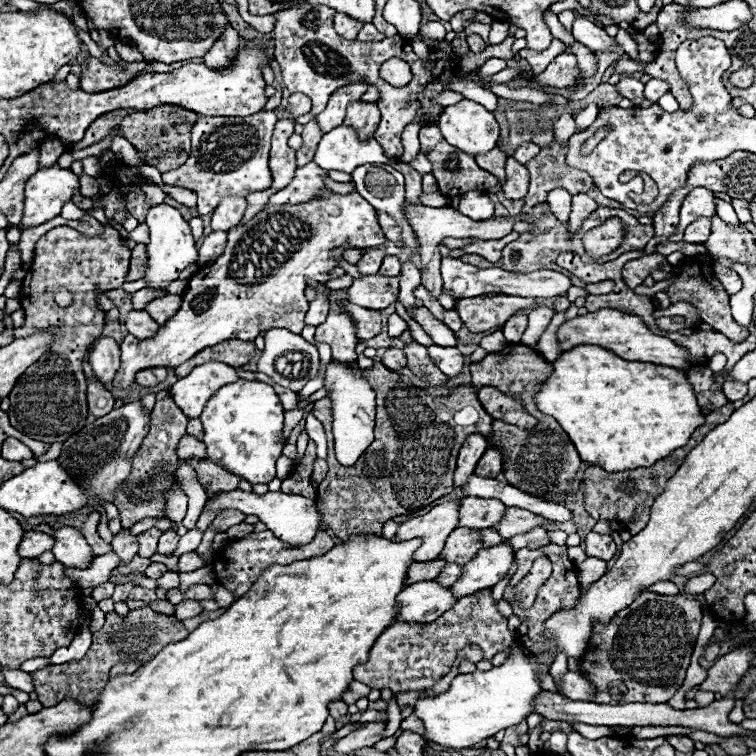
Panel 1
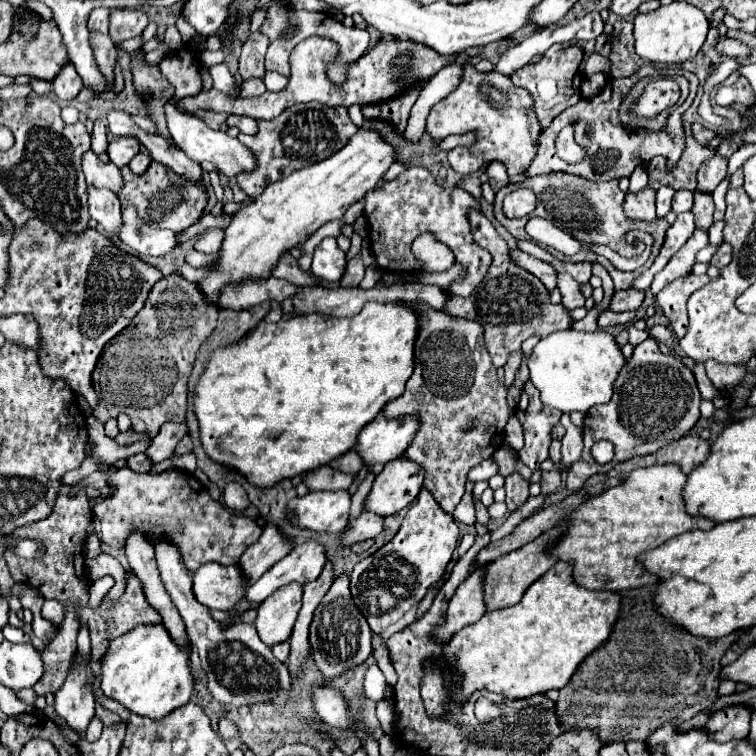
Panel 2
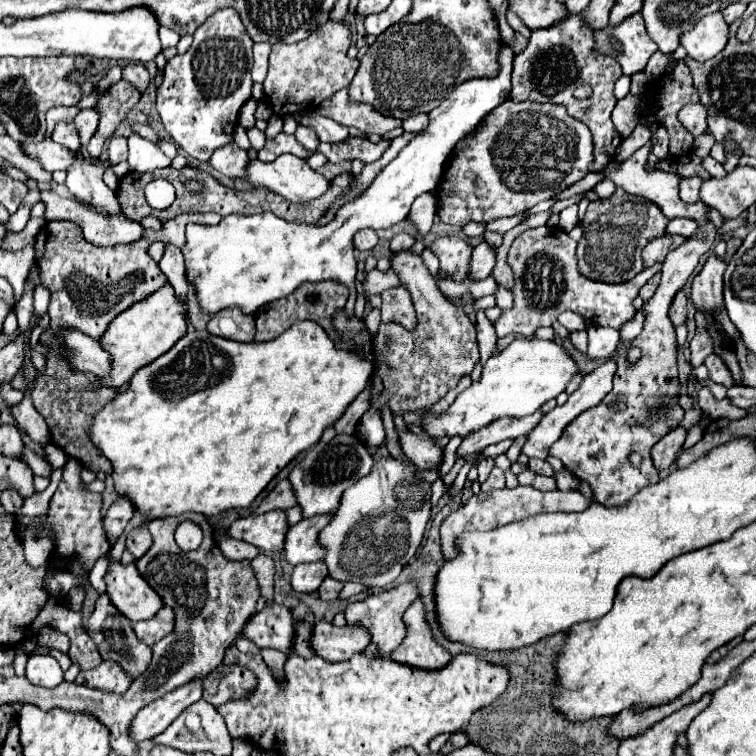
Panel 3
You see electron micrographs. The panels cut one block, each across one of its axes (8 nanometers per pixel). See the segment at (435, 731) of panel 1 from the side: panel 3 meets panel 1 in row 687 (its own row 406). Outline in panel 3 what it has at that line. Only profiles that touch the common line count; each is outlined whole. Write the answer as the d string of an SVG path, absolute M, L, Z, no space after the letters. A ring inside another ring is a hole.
M516 338L498 358L486 362L480 380L472 382L472 386L454 400L448 412L438 418L426 414L422 428L430 436L466 436L496 418L522 418L534 414L542 404L564 392L576 374L578 364L564 346L550 340Z

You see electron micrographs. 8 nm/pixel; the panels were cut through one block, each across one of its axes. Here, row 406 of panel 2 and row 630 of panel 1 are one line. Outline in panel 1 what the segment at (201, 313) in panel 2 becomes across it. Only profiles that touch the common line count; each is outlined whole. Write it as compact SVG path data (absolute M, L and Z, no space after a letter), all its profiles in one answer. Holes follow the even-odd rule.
M150 606L132 610L126 620L122 620L118 614L112 612L106 616L104 626L94 632L94 642L82 660L46 666L32 674L34 692L38 694L38 700L42 702L42 706L54 706L60 700L68 700L68 698L74 698L82 706L92 706L96 702L96 696L104 688L112 666L120 662L144 664L146 660L152 660L164 646L172 642L180 642L188 635L188 630L182 626L180 620L176 620L174 616L158 614Z

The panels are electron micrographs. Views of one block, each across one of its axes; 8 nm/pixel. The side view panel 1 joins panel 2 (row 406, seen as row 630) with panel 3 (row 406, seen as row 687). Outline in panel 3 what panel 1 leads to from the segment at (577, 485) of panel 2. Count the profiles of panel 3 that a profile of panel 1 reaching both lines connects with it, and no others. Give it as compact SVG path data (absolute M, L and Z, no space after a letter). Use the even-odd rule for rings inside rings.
M712 222L698 226L698 230L688 236L678 248L674 248L662 268L662 282L652 296L652 300L644 306L646 324L638 338L634 338L628 346L640 348L642 358L634 364L628 362L628 348L624 344L616 350L618 370L614 374L614 386L604 396L604 400L582 412L576 420L572 420L562 432L560 440L552 444L550 454L560 458L562 464L578 478L586 480L594 492L594 498L604 506L616 506L628 502L642 488L658 482L658 470L652 464L650 450L652 446L664 438L670 430L680 426L684 418L684 410L678 404L680 398L680 380L676 366L676 334L674 326L668 320L668 308L674 294L686 284L688 276L698 266L702 254L706 254L716 242L716 228ZM632 452L642 454L642 464L632 466L628 456Z

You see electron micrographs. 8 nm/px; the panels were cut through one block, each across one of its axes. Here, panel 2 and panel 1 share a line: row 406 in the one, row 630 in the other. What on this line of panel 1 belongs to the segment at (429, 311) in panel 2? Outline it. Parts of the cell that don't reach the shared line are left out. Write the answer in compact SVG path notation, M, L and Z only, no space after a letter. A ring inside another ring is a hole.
M488 588L460 598L448 612L428 624L392 624L382 632L368 654L368 662L354 668L354 680L370 688L390 688L394 694L406 690L432 688L452 666L454 656L468 644L482 648L484 658L492 660L494 654L514 644L514 634L506 628L506 616L498 612L498 606Z

